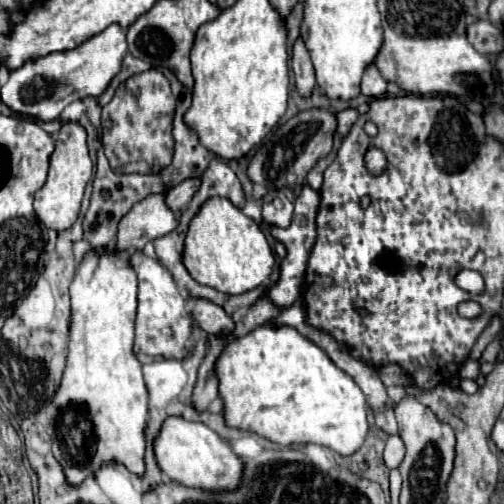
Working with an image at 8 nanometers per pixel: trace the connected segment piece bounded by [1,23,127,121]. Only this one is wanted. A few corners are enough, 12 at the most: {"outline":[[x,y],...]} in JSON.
{"outline":[[113,23],[11,71],[3,103],[55,121],[105,93],[127,55]]}

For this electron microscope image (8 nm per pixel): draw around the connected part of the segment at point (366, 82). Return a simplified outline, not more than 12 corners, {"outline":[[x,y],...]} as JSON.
{"outline":[[369,65],[361,79],[365,97],[383,97],[387,81],[377,65]]}

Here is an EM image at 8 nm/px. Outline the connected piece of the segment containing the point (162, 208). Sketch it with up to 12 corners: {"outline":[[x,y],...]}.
{"outline":[[165,193],[133,205],[121,219],[117,249],[141,249],[171,233],[179,211]]}

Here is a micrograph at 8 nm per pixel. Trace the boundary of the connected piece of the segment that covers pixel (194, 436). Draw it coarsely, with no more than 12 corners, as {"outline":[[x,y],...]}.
{"outline":[[167,417],[161,471],[187,487],[235,489],[243,461],[207,425]]}

